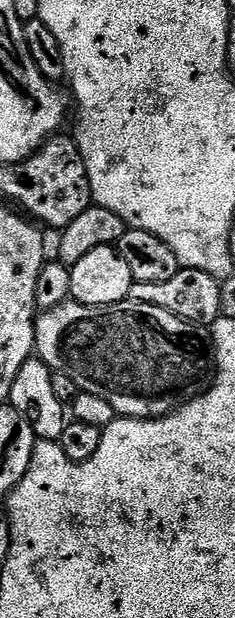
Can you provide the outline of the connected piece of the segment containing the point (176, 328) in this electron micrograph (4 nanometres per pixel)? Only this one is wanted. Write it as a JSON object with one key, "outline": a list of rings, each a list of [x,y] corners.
{"outline":[[[74,300],[62,302],[58,307],[45,309],[36,318],[36,348],[39,360],[45,361],[53,373],[65,373],[74,379],[77,390],[90,395],[98,395],[98,399],[106,399],[110,407],[114,407],[117,415],[122,417],[165,417],[172,410],[177,409],[185,401],[192,400],[193,397],[200,396],[209,385],[216,372],[216,352],[212,342],[212,334],[203,325],[195,325],[192,321],[182,319],[162,307],[154,307],[150,303],[141,301],[119,301],[113,305],[83,305]]]}

